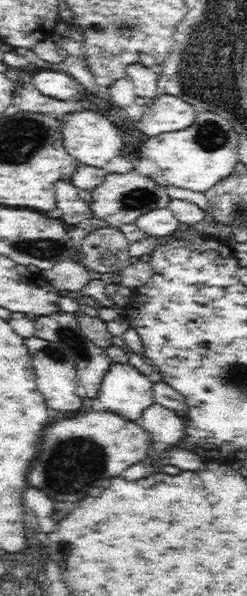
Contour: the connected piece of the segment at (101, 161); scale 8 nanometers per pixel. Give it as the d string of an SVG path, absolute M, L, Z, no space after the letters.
M84 110L74 112L60 121L62 121L64 146L80 165L97 166L104 169L114 156L122 154L124 142L118 133L119 126L107 119L105 115L92 110Z

